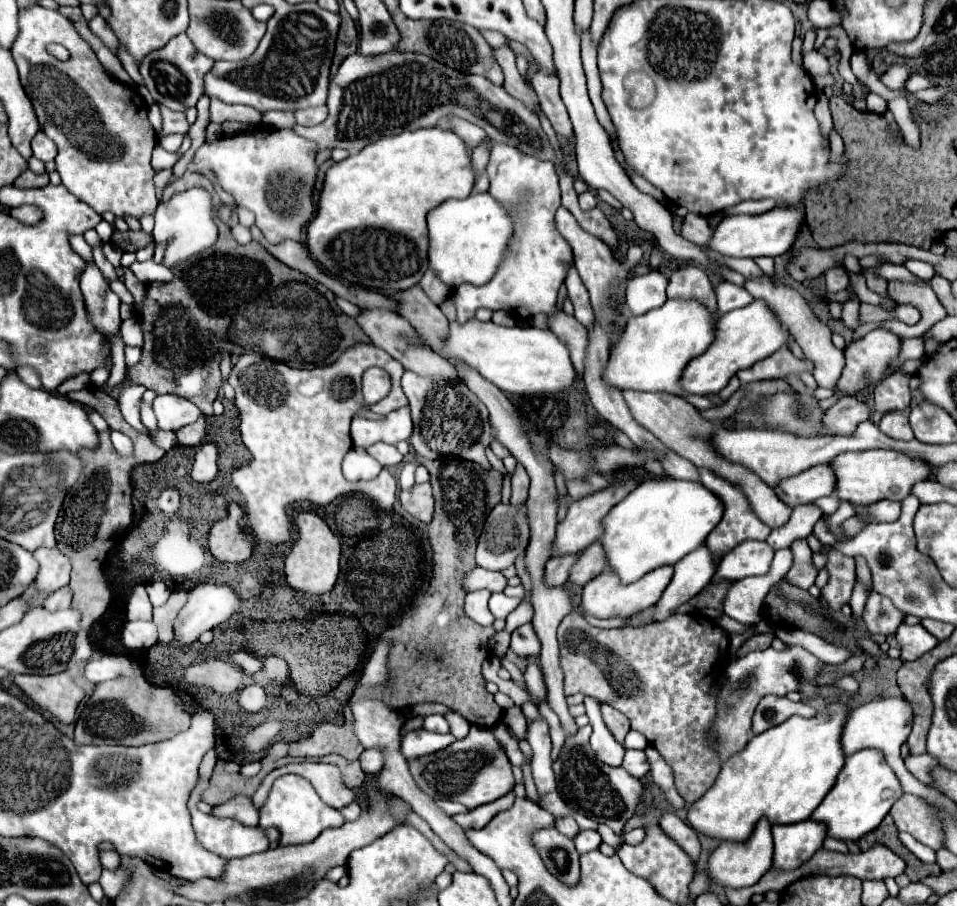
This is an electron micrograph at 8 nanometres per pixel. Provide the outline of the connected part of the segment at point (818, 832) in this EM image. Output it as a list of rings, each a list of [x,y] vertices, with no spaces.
[[[800,821],[792,825],[772,825],[774,859],[772,869],[790,871],[806,863],[826,839],[826,827],[816,821]]]

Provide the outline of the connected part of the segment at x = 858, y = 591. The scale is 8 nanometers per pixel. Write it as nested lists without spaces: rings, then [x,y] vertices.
[[[856,583],[854,593],[852,593],[852,599],[850,599],[850,609],[852,609],[852,615],[854,617],[860,617],[862,615],[864,605],[866,605],[866,599],[868,599],[868,593],[864,591],[864,587],[860,583]]]

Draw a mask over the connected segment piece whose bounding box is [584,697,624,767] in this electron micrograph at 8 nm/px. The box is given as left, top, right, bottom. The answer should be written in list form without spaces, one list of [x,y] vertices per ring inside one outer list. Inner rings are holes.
[[[584,697],[584,707],[586,707],[586,715],[590,717],[590,725],[594,729],[590,737],[590,745],[596,757],[606,765],[618,767],[624,757],[624,747],[612,737],[612,733],[604,725],[604,719],[600,715],[600,703],[594,697]]]

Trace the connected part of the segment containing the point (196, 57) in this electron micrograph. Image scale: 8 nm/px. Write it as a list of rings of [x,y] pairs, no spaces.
[[[182,33],[170,39],[162,49],[146,55],[140,65],[140,75],[144,77],[144,85],[158,105],[164,105],[172,111],[184,111],[188,107],[194,107],[196,101],[204,95],[204,75],[212,69],[212,65],[214,61],[198,53],[190,39]]]

